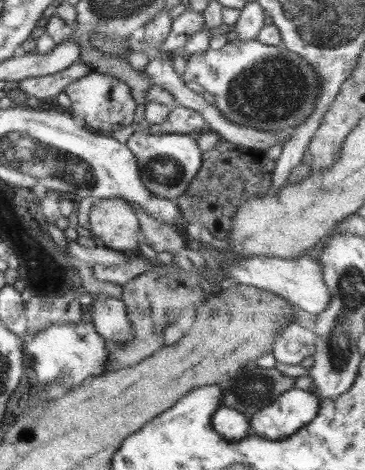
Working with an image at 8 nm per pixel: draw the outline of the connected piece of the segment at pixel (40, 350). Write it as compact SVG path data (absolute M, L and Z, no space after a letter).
M63 319L32 336L22 338L24 338L23 356L31 360L30 366L33 366L42 384L54 383L57 386L60 383L62 388L71 389L105 372L108 342L98 335L90 322L78 324Z

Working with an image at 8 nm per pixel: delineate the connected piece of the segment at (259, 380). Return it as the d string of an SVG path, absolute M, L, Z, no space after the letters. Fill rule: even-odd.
M244 367L232 378L220 383L223 390L222 404L251 416L276 400L283 392L295 387L296 377L284 375L276 368Z

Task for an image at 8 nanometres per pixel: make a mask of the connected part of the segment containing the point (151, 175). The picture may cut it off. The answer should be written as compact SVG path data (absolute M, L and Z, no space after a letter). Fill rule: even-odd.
M136 129L125 145L134 153L142 184L156 197L176 201L202 166L202 151L196 144L196 135L166 133L148 135Z

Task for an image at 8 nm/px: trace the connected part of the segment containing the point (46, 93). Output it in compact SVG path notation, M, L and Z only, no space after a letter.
M83 62L72 63L66 70L43 76L18 81L18 88L28 97L34 96L43 104L47 104L52 96L58 96L72 81L78 80L93 69Z

